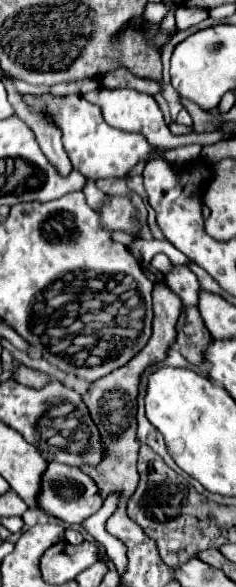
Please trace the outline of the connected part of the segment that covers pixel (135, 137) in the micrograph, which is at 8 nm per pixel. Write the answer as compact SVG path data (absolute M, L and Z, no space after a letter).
M25 96L27 104L31 104L33 110L39 108L39 112L47 112L63 130L63 146L67 154L71 156L71 164L75 170L79 170L83 176L89 176L93 180L97 178L125 178L127 172L139 162L147 162L153 146L141 136L141 134L129 134L117 128L111 128L97 104L87 102L83 96Z

